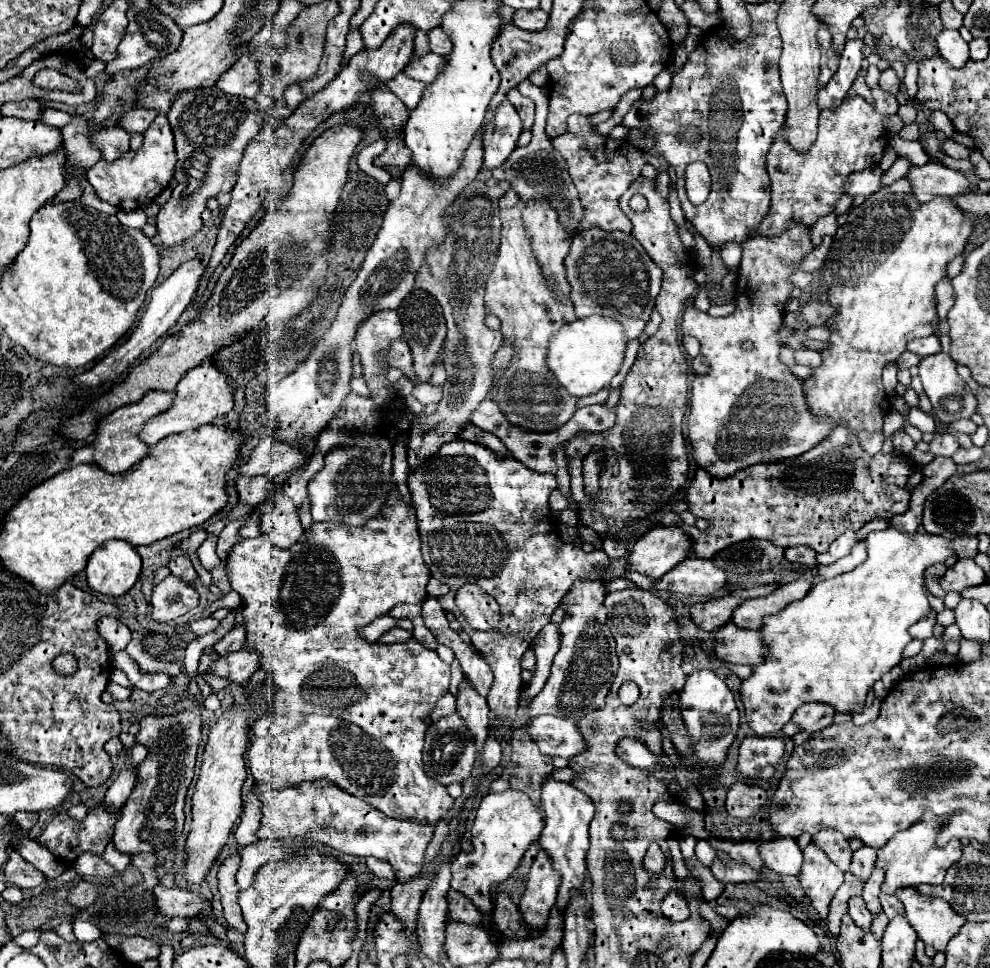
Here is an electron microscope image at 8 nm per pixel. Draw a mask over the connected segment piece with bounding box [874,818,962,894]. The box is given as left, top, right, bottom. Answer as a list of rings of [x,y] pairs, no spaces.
[[[918,820],[912,824],[912,828],[906,828],[904,832],[896,832],[892,840],[884,848],[878,850],[876,868],[884,870],[884,884],[882,892],[896,894],[896,888],[908,888],[908,886],[920,886],[920,884],[942,884],[946,870],[956,864],[962,856],[962,846],[958,840],[950,840],[944,848],[934,846],[934,838],[940,830],[940,820]]]

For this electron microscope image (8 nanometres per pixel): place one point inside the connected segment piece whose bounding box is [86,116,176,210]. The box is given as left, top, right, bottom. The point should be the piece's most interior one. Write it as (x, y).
(131, 182)

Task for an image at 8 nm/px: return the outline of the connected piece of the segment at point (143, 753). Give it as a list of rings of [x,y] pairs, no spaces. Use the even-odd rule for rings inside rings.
[[[136,744],[132,748],[132,770],[134,772],[138,772],[138,768],[146,756],[148,756],[148,748],[144,748],[144,744]]]

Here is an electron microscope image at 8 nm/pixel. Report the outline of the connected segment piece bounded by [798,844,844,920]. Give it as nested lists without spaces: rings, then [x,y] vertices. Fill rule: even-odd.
[[[808,844],[804,848],[804,864],[800,868],[798,880],[804,894],[820,914],[820,920],[826,920],[830,900],[836,894],[836,888],[840,888],[844,874],[828,860],[828,856],[824,856],[818,846]]]

